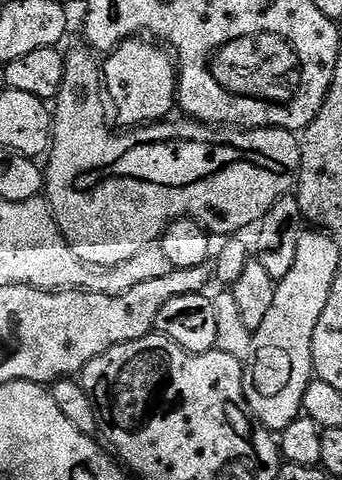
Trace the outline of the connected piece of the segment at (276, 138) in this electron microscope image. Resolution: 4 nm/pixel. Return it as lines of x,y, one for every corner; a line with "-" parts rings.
80,47
75,49
73,53
70,51
65,57
63,86
59,90
57,99
51,108
53,113
53,143
49,145
47,153
49,165
46,163
43,168
45,174
43,196
44,199
49,201
49,208
53,212
53,217
57,220
65,240
71,246
71,250
75,250
75,254
79,254
79,258
83,263
94,264
100,268
119,266
123,262
135,258
135,254
139,254
144,248
156,245
171,222
186,218
198,220
206,232
210,234
218,232
221,238
228,237
230,234
241,234
244,228
249,228
252,224
253,227
260,225
262,218
271,210
271,206
275,206
275,202
279,202
284,196
288,196
294,191
297,175
301,169
301,142
294,133
282,128
247,128
242,130
228,126
202,124
188,118
180,118
181,120
169,118
164,122
146,124
132,130
121,130
121,133
116,136
109,129
108,122
105,121
107,104
103,99
102,65
99,63
98,57
88,47

